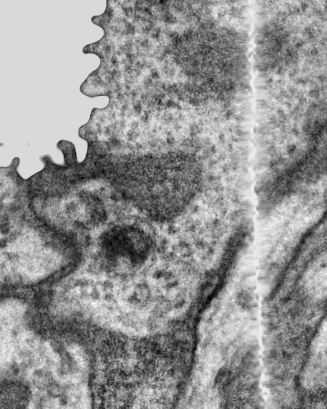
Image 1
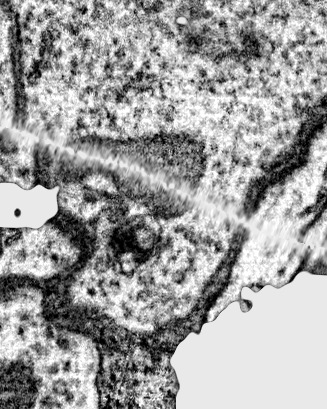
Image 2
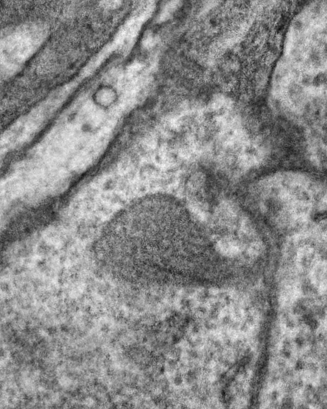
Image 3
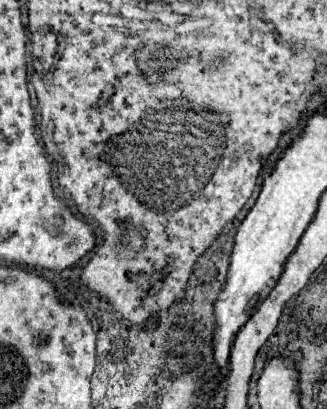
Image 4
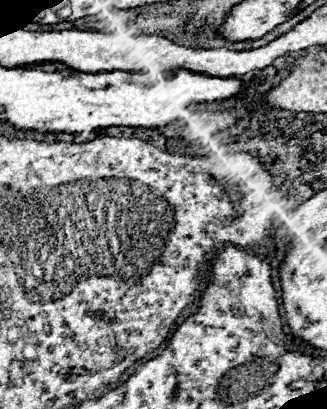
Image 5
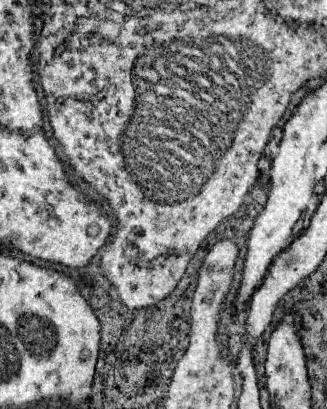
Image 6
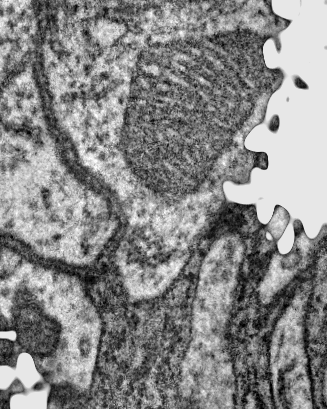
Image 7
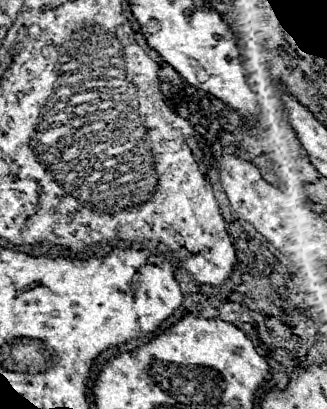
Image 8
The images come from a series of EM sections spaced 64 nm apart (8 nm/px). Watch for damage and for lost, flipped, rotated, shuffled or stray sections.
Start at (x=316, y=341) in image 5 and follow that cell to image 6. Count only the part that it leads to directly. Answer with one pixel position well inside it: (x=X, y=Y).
(x=30, y=335)

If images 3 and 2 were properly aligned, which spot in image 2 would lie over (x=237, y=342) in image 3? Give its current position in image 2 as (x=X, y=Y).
(x=50, y=89)

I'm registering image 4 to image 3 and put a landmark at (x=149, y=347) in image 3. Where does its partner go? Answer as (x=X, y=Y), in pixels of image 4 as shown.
(x=140, y=63)

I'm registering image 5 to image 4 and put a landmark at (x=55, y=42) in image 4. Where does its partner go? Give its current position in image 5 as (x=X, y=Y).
(x=72, y=380)

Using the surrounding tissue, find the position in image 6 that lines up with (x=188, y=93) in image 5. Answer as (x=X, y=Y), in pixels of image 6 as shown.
(x=246, y=280)

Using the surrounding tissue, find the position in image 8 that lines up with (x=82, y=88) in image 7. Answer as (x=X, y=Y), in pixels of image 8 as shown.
(x=24, y=215)

